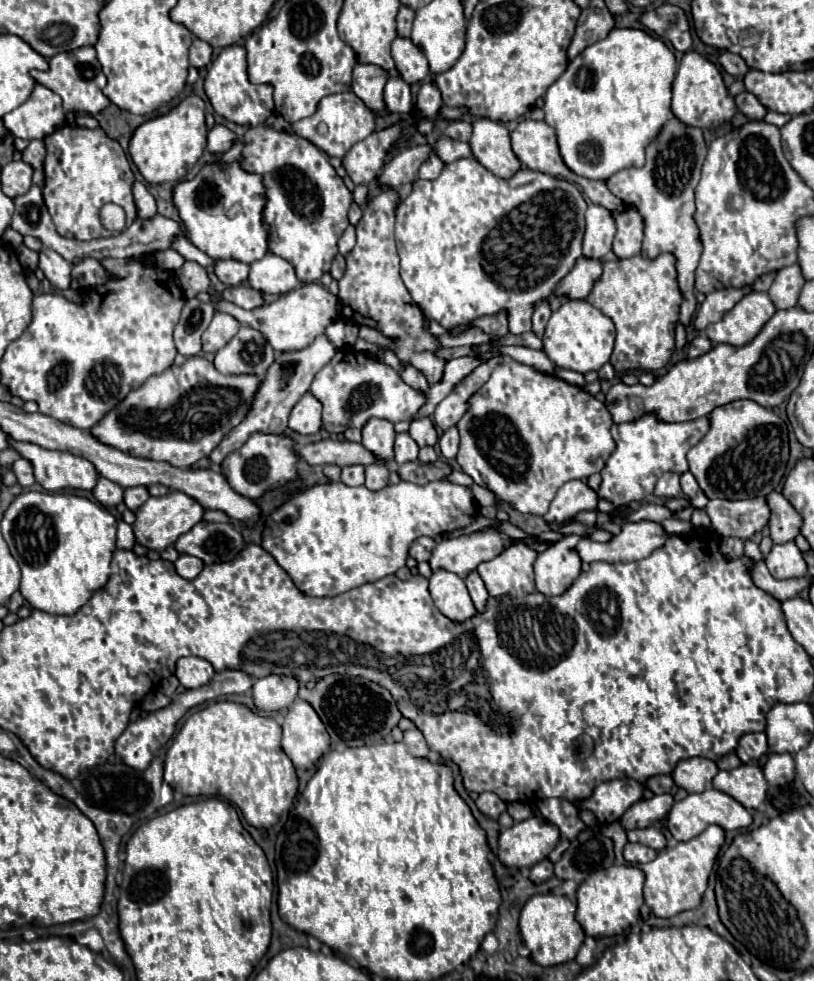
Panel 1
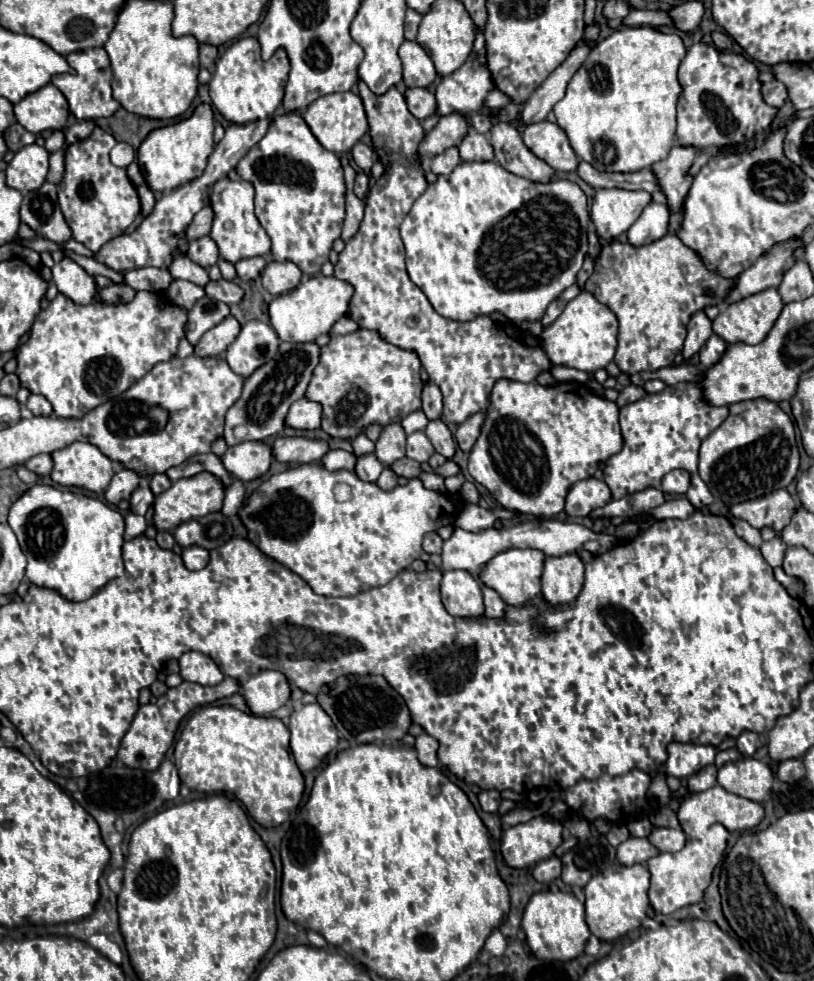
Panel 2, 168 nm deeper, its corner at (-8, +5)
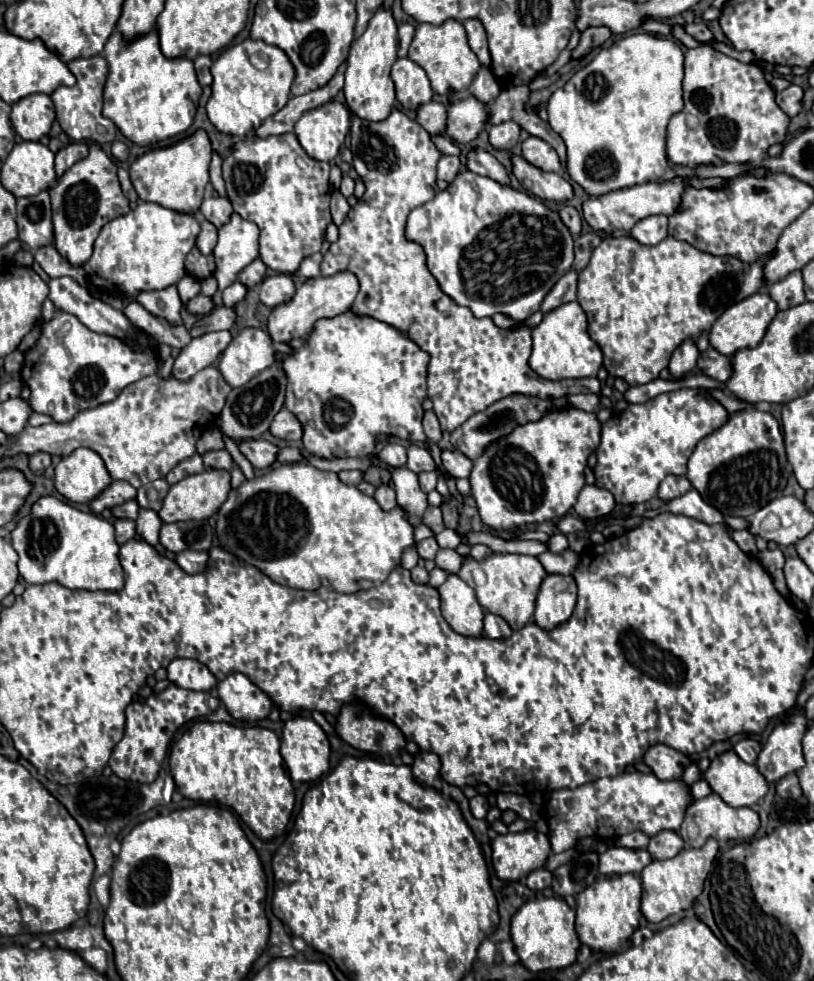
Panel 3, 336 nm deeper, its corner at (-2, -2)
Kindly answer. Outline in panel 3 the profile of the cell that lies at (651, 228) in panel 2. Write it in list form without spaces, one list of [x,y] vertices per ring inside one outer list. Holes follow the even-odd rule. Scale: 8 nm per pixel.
[[[652,215],[652,217],[638,221],[630,229],[630,237],[642,245],[658,245],[668,235],[666,229],[668,229],[668,217],[666,215]]]

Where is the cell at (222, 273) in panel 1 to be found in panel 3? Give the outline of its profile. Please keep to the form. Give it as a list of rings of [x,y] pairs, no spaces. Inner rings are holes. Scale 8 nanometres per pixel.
[[[256,259],[256,261],[252,261],[248,267],[244,267],[240,271],[238,281],[242,285],[246,285],[246,287],[254,287],[254,285],[258,285],[264,279],[264,275],[266,275],[266,265],[260,259]]]

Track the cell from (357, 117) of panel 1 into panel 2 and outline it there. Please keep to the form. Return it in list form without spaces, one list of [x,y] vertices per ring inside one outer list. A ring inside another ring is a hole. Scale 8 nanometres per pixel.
[[[336,92],[328,96],[320,96],[320,100],[314,100],[306,112],[302,114],[306,120],[308,128],[316,136],[316,140],[330,152],[342,154],[348,152],[366,132],[368,132],[368,122],[366,122],[366,112],[362,106],[362,100],[354,92]]]

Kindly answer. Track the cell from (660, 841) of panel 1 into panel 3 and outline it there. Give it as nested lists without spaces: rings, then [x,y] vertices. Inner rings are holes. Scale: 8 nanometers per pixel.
[[[660,831],[658,835],[650,837],[648,853],[654,859],[670,859],[684,849],[684,841],[676,831]]]

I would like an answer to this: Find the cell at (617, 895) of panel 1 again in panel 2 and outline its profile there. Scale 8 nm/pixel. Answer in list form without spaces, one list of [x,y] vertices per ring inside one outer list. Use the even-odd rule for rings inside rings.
[[[612,864],[612,868],[606,868],[604,872],[598,872],[596,876],[592,876],[592,880],[584,886],[586,924],[590,932],[598,940],[612,942],[624,936],[628,930],[638,928],[646,918],[646,908],[650,906],[648,882],[650,882],[650,872],[642,864],[634,864],[634,866]]]

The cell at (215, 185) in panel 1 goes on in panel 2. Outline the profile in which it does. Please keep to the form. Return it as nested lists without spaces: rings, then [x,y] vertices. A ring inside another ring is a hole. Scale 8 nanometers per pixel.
[[[222,178],[214,184],[212,196],[210,196],[216,220],[212,226],[210,236],[220,248],[220,258],[228,260],[230,264],[236,264],[238,260],[244,258],[254,258],[254,256],[268,256],[270,254],[270,240],[260,222],[256,220],[254,214],[254,188],[252,184],[244,180],[228,180]]]

